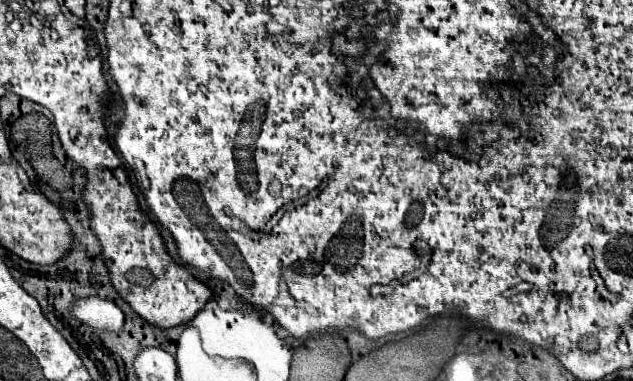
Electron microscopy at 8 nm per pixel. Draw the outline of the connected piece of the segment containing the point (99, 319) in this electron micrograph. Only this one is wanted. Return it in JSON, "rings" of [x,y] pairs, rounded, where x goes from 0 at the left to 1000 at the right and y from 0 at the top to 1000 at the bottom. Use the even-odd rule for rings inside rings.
{"rings":[[[150,777],[118,782],[112,793],[109,819],[122,845],[128,845],[141,861],[150,861],[150,866],[188,877],[197,850],[194,819],[175,787],[163,787],[156,777],[153,782]]]}

